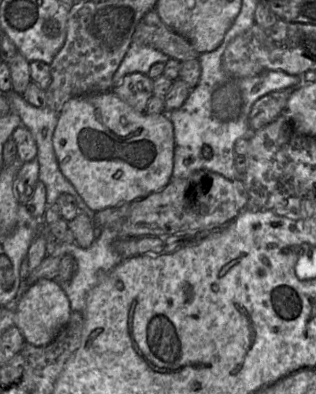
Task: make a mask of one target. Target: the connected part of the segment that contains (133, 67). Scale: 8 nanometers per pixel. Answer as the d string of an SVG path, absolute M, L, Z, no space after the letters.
M132 41L126 55L113 76L113 87L118 85L128 74L135 72L147 74L153 64L156 62L166 63L169 59L170 57L168 55L153 47Z

